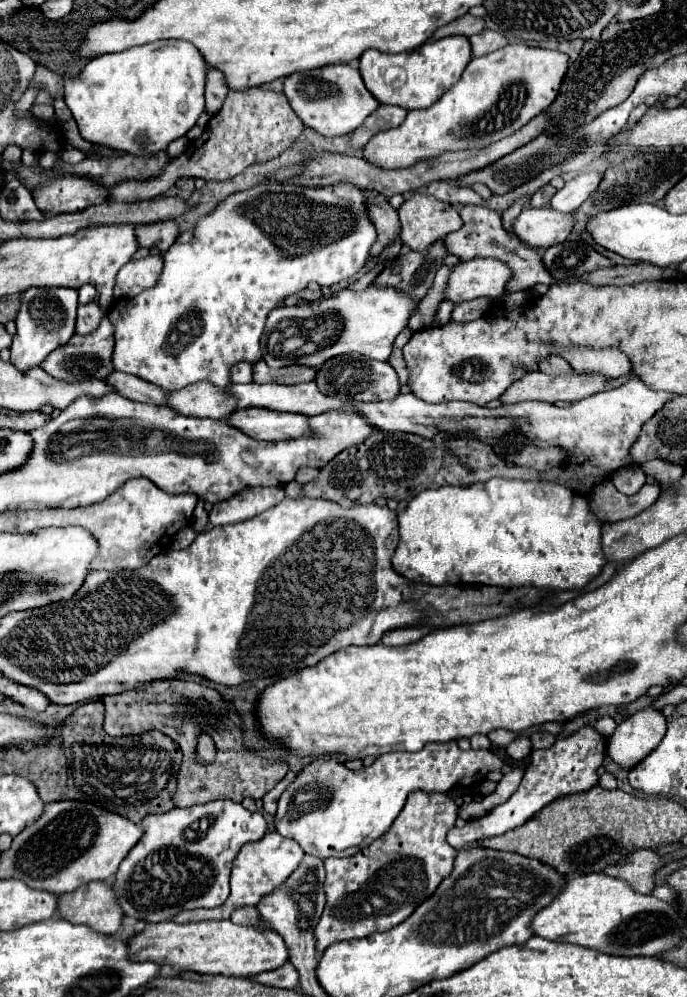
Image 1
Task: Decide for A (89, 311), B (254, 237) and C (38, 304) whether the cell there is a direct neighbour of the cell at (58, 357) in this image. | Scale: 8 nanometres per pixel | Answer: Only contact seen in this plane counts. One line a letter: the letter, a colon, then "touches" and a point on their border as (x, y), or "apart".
A: touches (91, 331)
B: touches (114, 341)
C: touches (56, 348)

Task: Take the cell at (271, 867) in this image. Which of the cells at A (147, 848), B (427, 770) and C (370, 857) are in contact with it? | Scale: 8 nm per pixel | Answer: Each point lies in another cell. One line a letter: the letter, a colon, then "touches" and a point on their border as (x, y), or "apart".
A: touches (229, 880)
B: touches (292, 839)
C: apart

